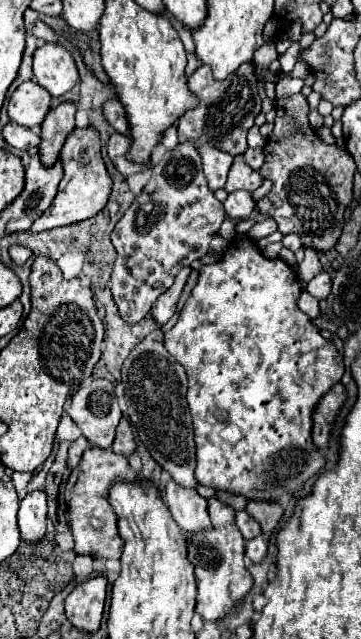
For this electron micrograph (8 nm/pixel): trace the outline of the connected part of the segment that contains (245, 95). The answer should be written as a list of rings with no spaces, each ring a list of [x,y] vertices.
[[[241,64],[223,82],[213,80],[211,68],[199,66],[189,76],[189,88],[199,98],[199,106],[179,118],[179,122],[177,122],[179,142],[189,142],[191,140],[197,148],[205,142],[217,142],[213,146],[217,146],[219,150],[223,150],[231,156],[245,154],[247,132],[255,124],[255,116],[261,112],[261,104],[263,104],[263,100],[259,98],[259,92],[257,92],[257,80],[253,76],[251,64]]]

